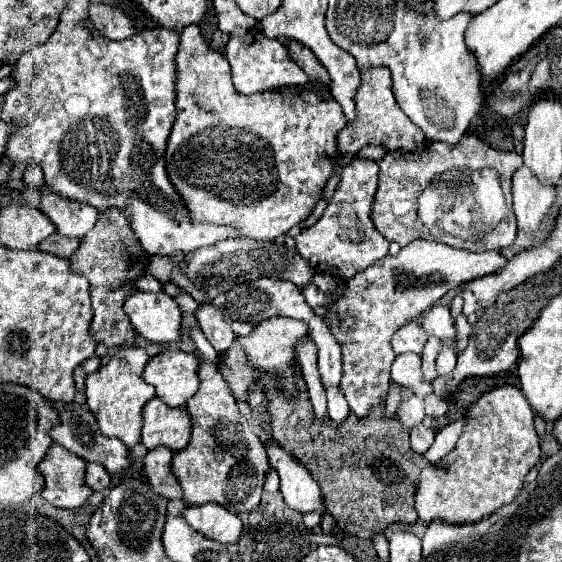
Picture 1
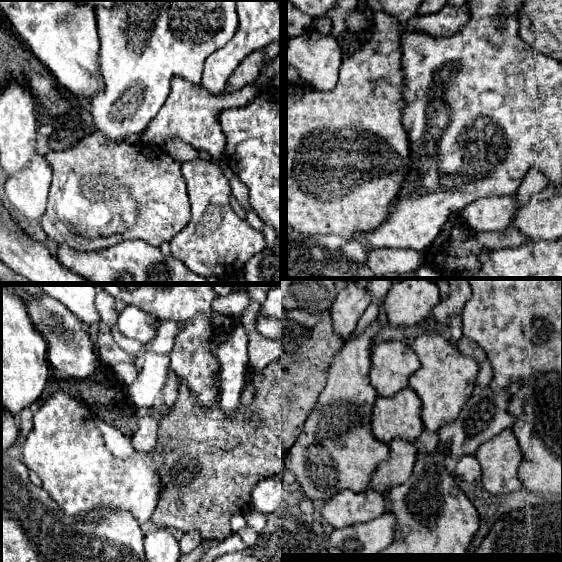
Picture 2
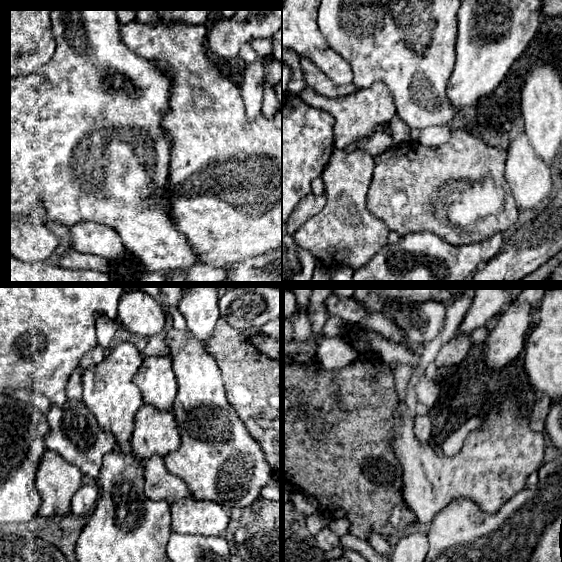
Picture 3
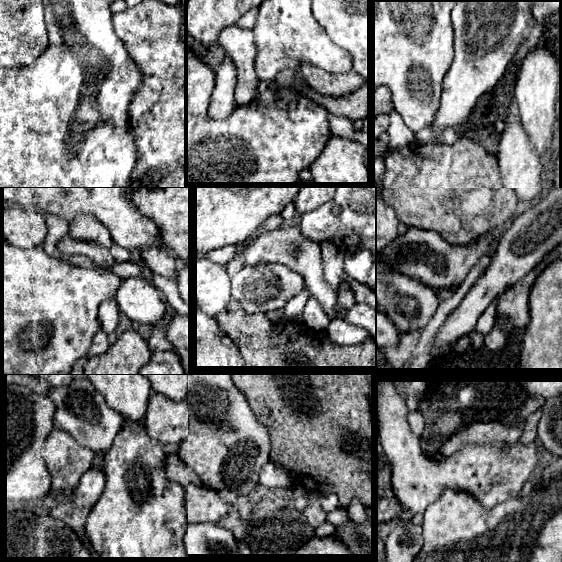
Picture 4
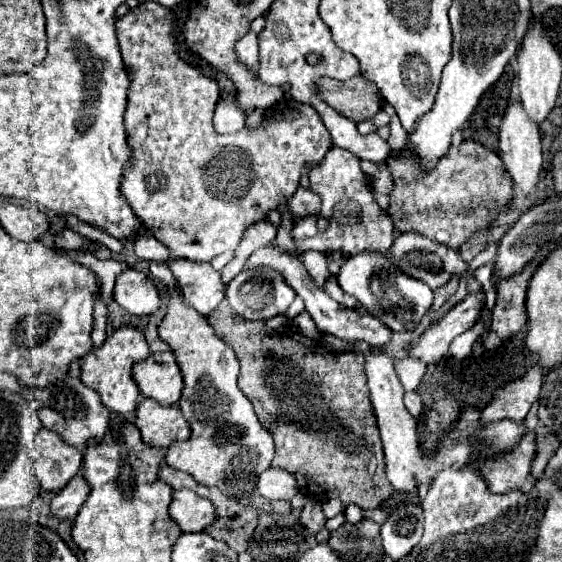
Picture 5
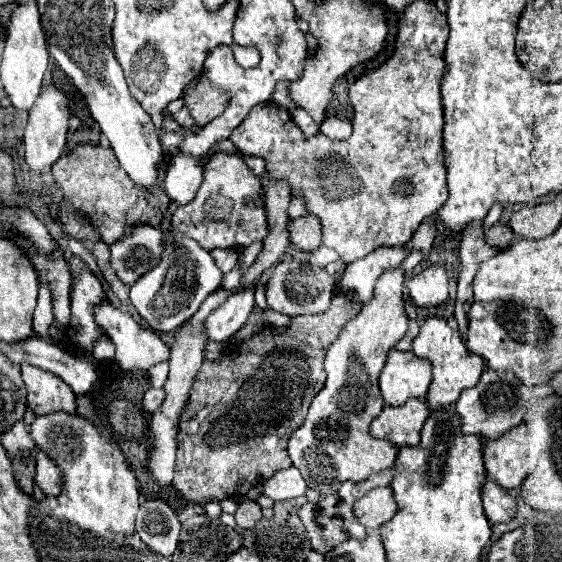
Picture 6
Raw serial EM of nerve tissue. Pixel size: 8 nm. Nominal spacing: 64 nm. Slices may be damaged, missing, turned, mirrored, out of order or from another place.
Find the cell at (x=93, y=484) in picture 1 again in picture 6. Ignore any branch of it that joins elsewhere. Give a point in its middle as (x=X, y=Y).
(x=499, y=507)

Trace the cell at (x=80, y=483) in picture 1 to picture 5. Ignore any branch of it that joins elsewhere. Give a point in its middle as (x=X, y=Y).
(x=57, y=465)

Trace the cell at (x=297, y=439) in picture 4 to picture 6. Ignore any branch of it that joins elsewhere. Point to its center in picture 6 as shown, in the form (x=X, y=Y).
(x=241, y=409)

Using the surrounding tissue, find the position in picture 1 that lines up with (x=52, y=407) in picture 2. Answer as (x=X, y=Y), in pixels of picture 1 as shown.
(x=512, y=402)

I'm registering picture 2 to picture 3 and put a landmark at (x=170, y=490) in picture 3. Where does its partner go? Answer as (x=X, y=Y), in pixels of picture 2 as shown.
(x=384, y=476)

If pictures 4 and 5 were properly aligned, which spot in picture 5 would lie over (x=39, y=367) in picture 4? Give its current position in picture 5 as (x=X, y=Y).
(x=34, y=365)

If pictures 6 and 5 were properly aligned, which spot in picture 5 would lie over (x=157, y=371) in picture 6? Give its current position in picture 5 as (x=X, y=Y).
(x=404, y=371)

